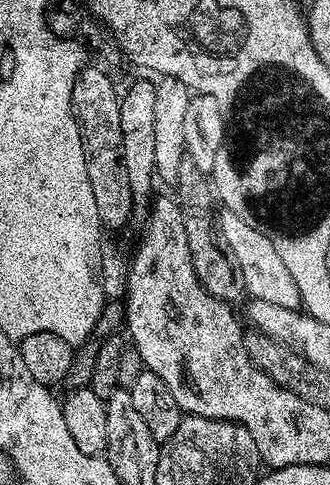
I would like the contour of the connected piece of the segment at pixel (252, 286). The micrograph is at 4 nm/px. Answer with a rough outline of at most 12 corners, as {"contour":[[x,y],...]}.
{"contour":[[234,210],[216,213],[221,239],[251,299],[297,310],[290,271]]}

